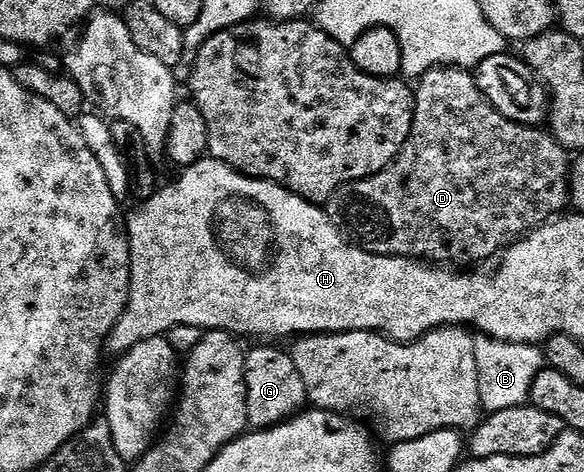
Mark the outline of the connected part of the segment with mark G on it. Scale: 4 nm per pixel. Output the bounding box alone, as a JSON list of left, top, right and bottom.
[245,344,309,430]

